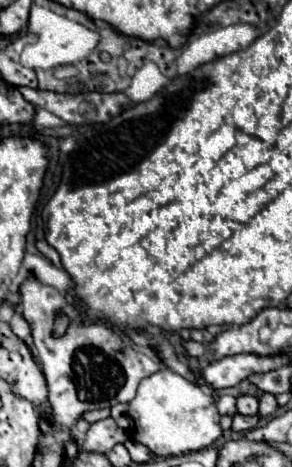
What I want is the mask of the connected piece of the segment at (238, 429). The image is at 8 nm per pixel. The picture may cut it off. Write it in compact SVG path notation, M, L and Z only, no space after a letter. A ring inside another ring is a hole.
M236 413L236 415L234 415L234 423L232 423L232 431L234 431L234 433L246 433L246 431L254 429L254 427L258 425L258 421L260 421L258 415L246 417L246 415Z

